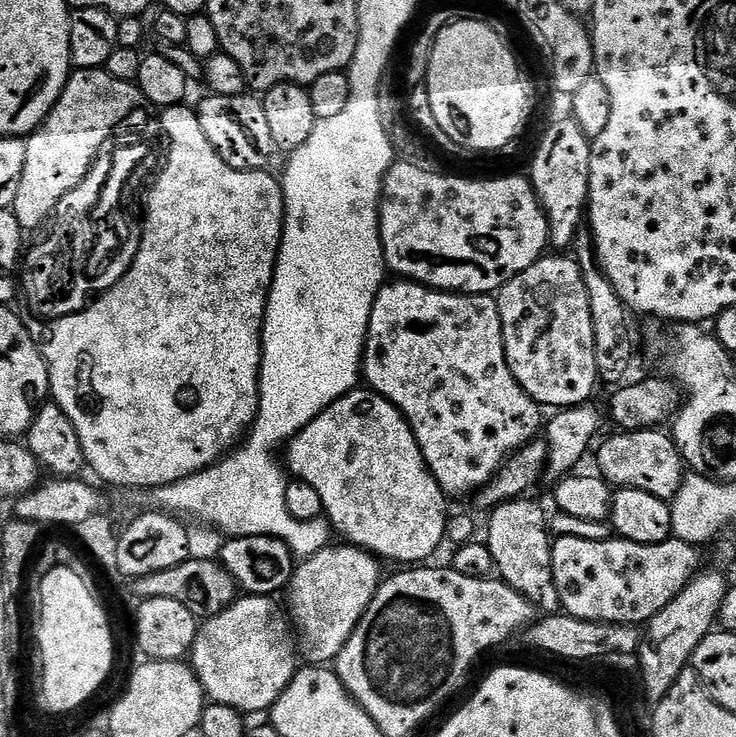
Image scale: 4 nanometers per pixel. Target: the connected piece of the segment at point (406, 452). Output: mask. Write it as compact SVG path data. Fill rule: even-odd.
M360 391L347 392L288 441L286 468L295 479L305 480L318 490L324 516L337 533L340 531L348 539L345 541L349 545L371 552L384 562L397 560L400 566L416 566L427 561L424 560L427 556L434 555L440 543L445 543L444 489L426 466L422 450L404 415L378 393Z

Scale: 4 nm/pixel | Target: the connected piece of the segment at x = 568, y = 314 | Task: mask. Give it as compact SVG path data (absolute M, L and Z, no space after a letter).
M545 254L526 270L507 280L495 293L498 314L502 322L502 338L510 374L526 390L531 400L545 409L563 410L589 403L598 385L594 358L594 331L590 318L590 298L580 266L568 254Z

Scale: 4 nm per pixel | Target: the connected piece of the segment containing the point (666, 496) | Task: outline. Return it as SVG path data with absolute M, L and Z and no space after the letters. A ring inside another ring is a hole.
M664 430L615 433L600 449L597 447L596 464L599 475L616 490L645 492L661 502L671 502L678 494L680 484L686 475L686 465L680 459L680 451L671 435Z

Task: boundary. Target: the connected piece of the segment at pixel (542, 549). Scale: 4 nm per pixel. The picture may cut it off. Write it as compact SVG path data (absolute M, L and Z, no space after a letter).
M521 498L519 500L508 500L504 504L500 505L499 508L491 509L490 515L492 516L488 520L488 537L486 537L486 543L488 549L490 550L490 554L494 558L494 562L496 563L496 567L494 569L495 575L499 577L499 579L503 580L505 584L509 584L514 590L518 592L522 596L522 598L526 598L529 600L533 606L533 609L537 613L540 614L556 614L561 611L560 599L558 598L558 586L554 586L554 574L552 573L552 546L553 541L550 539L550 528L546 523L546 516L544 520L544 512L539 508L538 505L532 501L532 498Z

